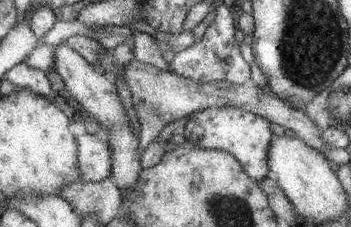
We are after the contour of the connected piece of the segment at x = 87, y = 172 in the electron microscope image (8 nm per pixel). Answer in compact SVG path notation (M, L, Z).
M86 133L80 135L79 175L81 182L101 182L111 175L111 154L106 140Z

